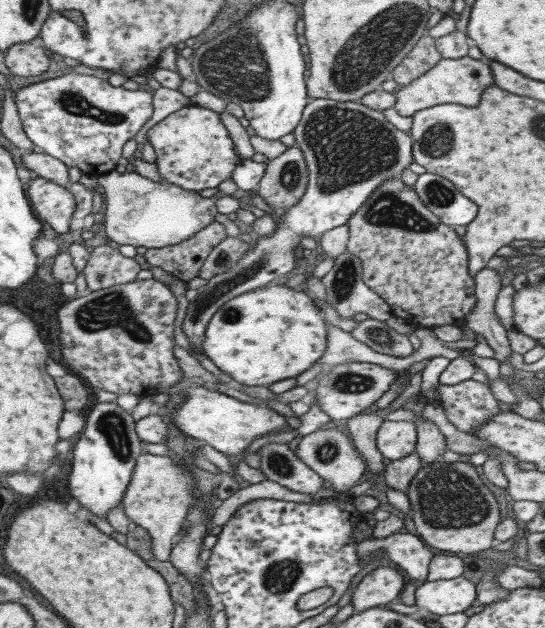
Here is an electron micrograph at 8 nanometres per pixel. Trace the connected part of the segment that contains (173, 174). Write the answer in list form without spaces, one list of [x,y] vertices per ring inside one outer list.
[[[187,105],[167,115],[146,131],[146,140],[155,153],[154,164],[163,181],[187,191],[208,193],[230,177],[241,159],[237,156],[219,115],[204,107]]]

